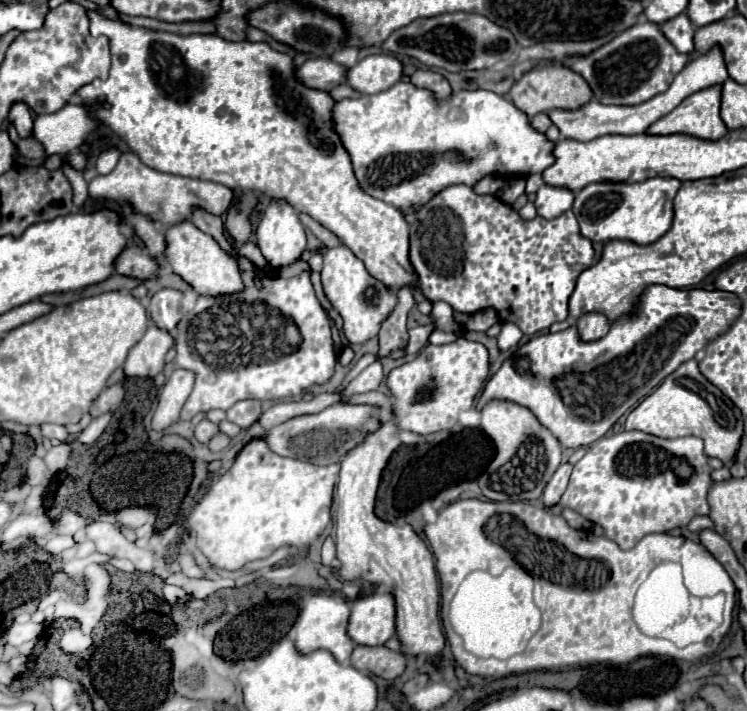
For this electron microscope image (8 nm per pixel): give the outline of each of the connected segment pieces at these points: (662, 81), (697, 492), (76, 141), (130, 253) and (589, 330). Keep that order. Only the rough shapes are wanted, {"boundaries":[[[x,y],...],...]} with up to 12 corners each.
{"boundaries":[[[656,23],[564,61],[604,105],[668,89],[688,57]],[[698,437],[594,441],[560,497],[622,549],[708,515]],[[68,103],[38,115],[46,155],[66,155],[92,137],[96,119]],[[128,243],[114,271],[138,279],[156,277],[156,261],[136,243]],[[584,313],[576,323],[582,339],[600,339],[610,321],[602,313]]]}

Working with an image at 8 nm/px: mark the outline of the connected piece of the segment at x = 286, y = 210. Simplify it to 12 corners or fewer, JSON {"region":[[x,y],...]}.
{"region":[[284,199],[264,209],[256,239],[274,269],[298,261],[306,233]]}

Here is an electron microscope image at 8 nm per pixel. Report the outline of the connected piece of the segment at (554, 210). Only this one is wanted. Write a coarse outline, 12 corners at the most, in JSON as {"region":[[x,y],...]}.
{"region":[[542,185],[536,209],[544,219],[568,211],[574,193],[566,187]]}

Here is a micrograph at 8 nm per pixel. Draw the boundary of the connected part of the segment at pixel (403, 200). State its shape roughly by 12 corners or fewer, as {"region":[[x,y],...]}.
{"region":[[400,81],[336,103],[360,187],[400,211],[528,177],[556,143],[498,93]]}

